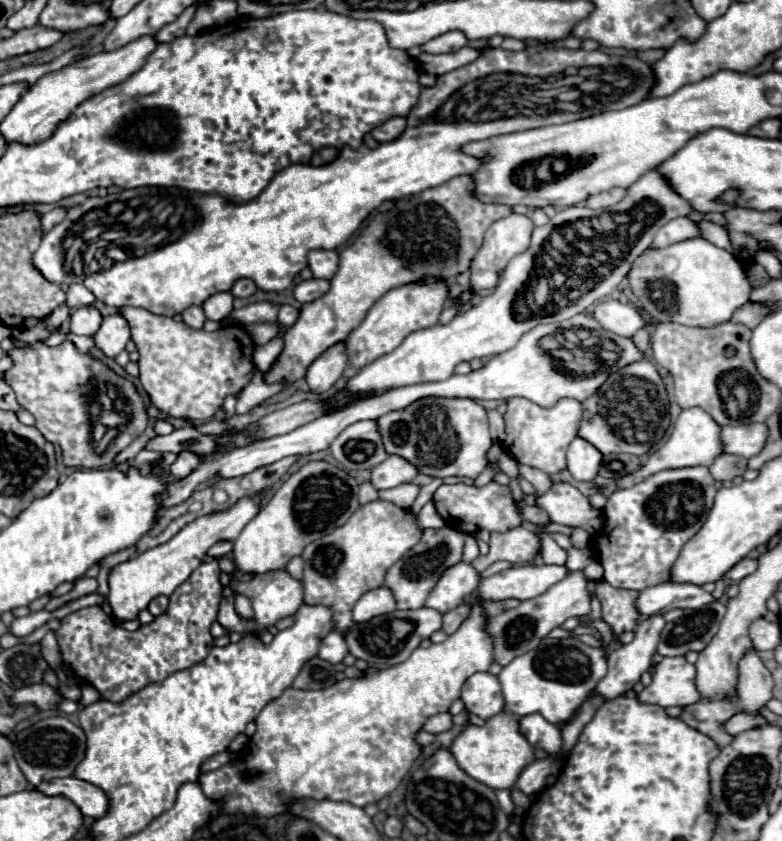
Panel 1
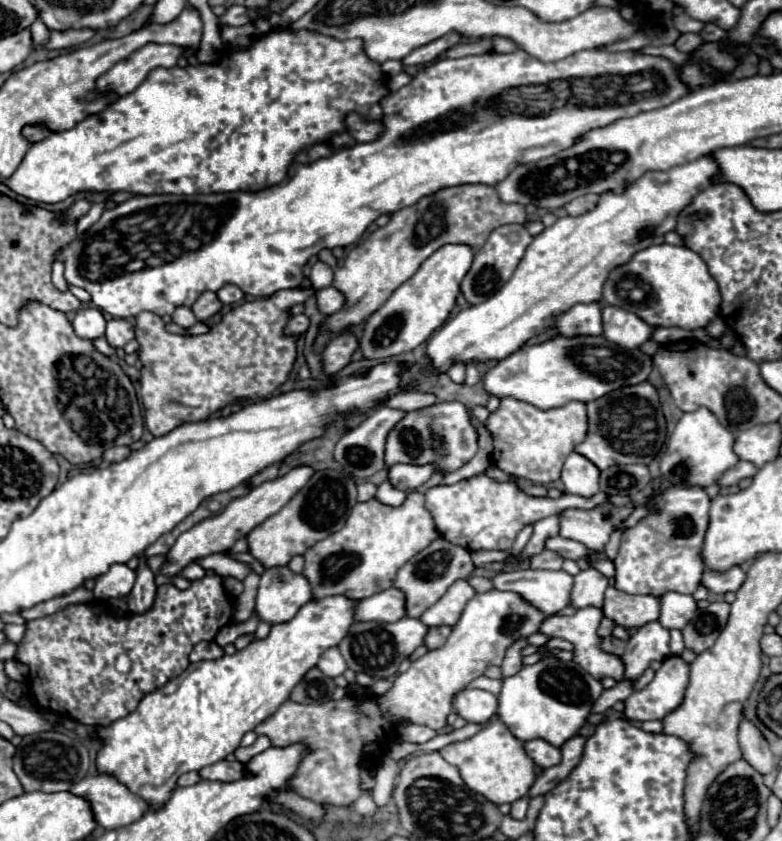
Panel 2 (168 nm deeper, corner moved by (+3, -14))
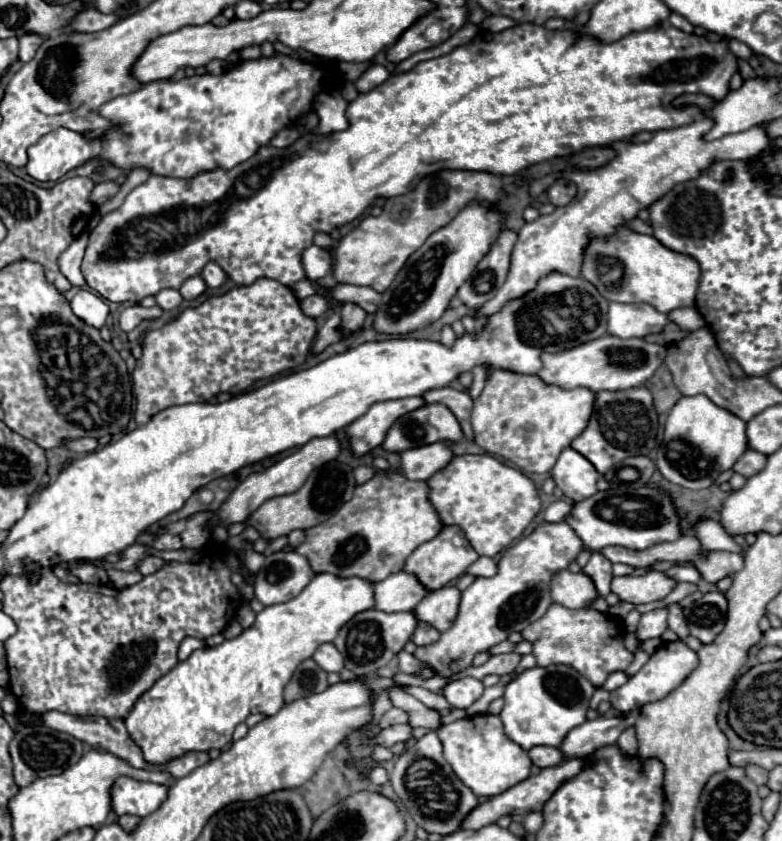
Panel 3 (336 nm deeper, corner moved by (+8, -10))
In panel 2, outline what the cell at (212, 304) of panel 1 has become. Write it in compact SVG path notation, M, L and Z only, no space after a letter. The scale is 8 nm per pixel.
M203 292L201 296L199 296L199 300L191 306L191 310L193 310L193 314L201 320L201 322L205 322L205 320L209 320L211 316L215 316L219 310L221 310L221 302L219 302L219 298L213 294L213 292Z

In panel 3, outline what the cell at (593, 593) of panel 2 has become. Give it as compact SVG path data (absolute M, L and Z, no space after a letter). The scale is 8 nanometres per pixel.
M592 552L588 564L582 568L584 574L588 574L594 584L596 590L602 598L606 598L610 594L610 582L612 582L612 562L608 562L608 558L604 558L600 552Z

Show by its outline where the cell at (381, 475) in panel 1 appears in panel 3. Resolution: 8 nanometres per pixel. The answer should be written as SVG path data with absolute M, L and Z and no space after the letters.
M446 442L418 446L416 450L402 452L402 472L410 480L428 480L432 474L436 474L436 470L448 466L452 458L454 452Z

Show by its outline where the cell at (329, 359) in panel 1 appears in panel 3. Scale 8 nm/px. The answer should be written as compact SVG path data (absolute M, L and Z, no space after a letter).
M346 302L342 306L342 330L344 332L360 330L364 324L364 318L366 318L366 312L360 306L356 306L354 302Z

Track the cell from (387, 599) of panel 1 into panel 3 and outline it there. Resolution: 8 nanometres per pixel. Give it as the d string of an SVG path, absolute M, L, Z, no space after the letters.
M396 572L386 580L380 580L374 588L374 600L378 610L382 612L402 612L414 610L416 604L428 596L428 590L420 584L414 574Z

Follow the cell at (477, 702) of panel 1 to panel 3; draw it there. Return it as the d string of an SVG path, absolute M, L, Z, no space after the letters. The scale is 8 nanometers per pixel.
M472 676L452 680L442 690L442 694L450 702L450 706L462 708L462 710L466 710L470 704L474 704L482 696L482 692L484 692L484 684Z

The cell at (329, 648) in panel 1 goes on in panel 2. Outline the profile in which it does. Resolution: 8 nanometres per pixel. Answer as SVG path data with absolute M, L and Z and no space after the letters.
M329 648L329 650L325 650L325 652L321 654L321 658L319 658L319 662L317 662L317 668L319 668L325 676L335 678L335 676L339 676L339 674L343 674L343 672L347 670L347 664L345 664L345 660L341 658L341 652L339 652L337 648Z

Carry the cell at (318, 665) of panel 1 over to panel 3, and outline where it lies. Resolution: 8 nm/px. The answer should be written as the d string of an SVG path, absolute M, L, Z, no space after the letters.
M308 658L296 668L294 676L290 678L290 682L284 690L284 700L292 702L296 698L308 698L326 688L328 688L326 672L312 658Z

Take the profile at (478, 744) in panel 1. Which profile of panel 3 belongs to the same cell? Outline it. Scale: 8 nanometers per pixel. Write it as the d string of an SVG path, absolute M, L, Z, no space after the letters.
M494 714L468 716L452 724L444 724L436 732L444 746L446 762L478 798L498 796L530 776L532 762L528 758L528 752L504 734L504 726Z

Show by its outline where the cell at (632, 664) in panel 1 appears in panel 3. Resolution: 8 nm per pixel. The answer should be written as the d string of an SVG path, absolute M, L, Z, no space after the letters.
M656 608L656 610L650 610L650 612L642 614L640 626L636 630L636 638L644 642L648 638L662 636L662 632L668 628L666 626L666 616L668 616L668 608Z

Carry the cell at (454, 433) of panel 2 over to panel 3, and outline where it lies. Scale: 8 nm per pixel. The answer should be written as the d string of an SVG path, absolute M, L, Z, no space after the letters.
M426 404L398 418L386 434L386 452L404 452L432 442L458 442L462 438L456 416L444 404Z

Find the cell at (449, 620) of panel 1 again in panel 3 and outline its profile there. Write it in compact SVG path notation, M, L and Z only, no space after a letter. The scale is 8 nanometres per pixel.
M418 622L416 630L414 630L414 634L412 634L412 642L414 642L416 646L428 646L428 644L436 642L438 638L440 638L440 632L438 632L434 626L426 624L426 622Z

